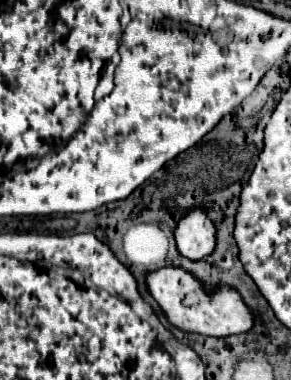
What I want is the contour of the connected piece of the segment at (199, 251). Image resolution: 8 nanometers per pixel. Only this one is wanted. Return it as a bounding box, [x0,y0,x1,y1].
[176,210,216,260]

